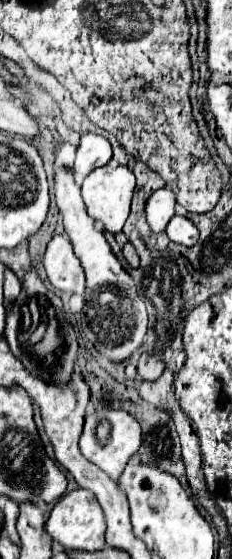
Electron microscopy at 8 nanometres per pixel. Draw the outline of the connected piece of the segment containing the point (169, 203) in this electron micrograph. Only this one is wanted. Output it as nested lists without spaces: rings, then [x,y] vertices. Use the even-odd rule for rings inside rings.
[[[162,187],[158,191],[154,191],[146,203],[146,217],[148,217],[148,225],[154,233],[162,233],[168,225],[168,221],[174,215],[174,193],[168,187]]]

